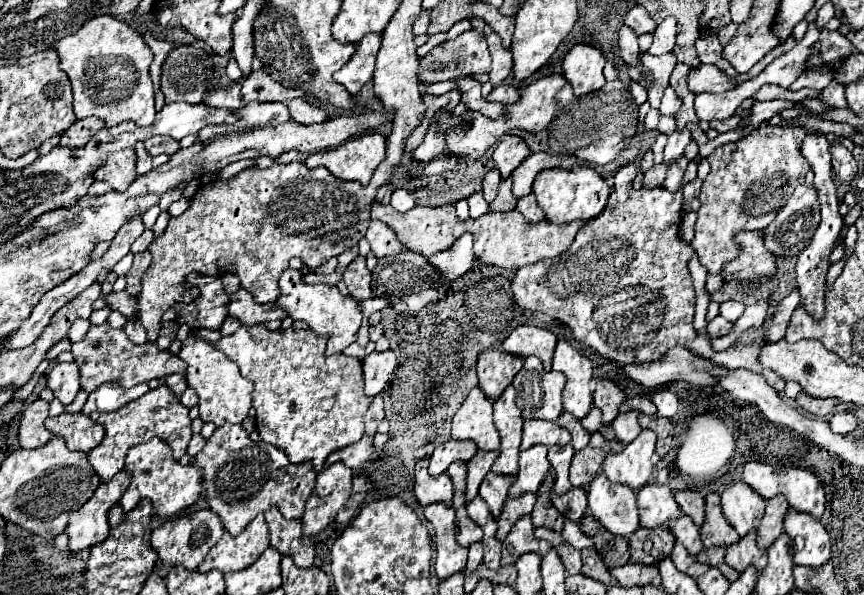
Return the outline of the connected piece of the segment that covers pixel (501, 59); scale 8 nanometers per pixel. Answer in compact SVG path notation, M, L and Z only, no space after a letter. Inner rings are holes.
M472 18L470 22L472 22L472 28L476 28L486 38L486 42L488 42L488 50L490 50L490 56L492 56L490 82L492 82L492 86L498 86L512 72L512 54L502 48L500 36L484 20Z

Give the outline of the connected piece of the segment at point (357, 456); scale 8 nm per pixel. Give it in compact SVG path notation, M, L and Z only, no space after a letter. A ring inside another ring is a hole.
M364 434L358 444L352 444L352 446L346 446L344 450L332 452L332 454L328 456L328 460L326 460L326 466L334 464L334 462L344 462L344 464L350 466L350 468L358 468L360 464L364 464L364 462L372 456L372 452L374 452L372 440L374 440L374 436Z

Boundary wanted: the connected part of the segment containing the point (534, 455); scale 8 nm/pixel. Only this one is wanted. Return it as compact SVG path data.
M532 446L530 450L520 452L520 472L516 474L514 484L510 486L510 498L518 498L520 494L532 492L536 494L542 482L550 472L550 462L546 458L546 446Z

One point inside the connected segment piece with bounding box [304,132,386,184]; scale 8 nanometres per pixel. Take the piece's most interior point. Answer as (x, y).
(357, 158)

